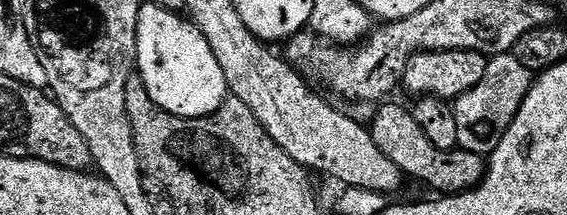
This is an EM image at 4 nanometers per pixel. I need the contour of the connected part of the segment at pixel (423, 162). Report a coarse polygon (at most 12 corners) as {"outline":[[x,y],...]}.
{"outline":[[383,102],[369,128],[384,157],[442,197],[473,191],[483,156],[436,149],[413,110]]}

